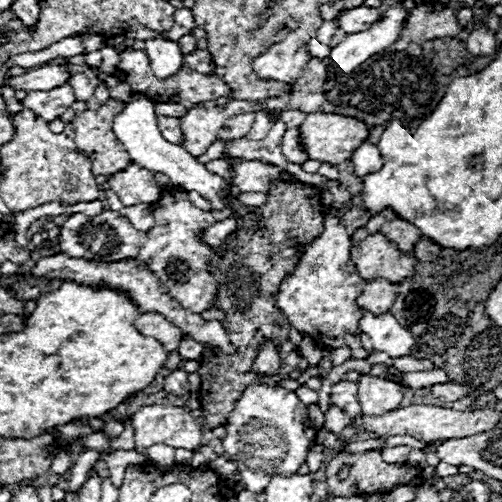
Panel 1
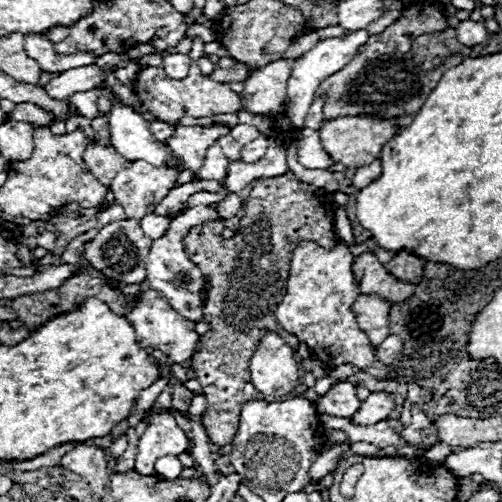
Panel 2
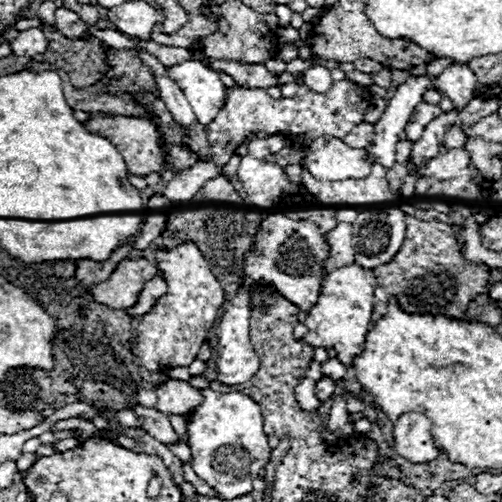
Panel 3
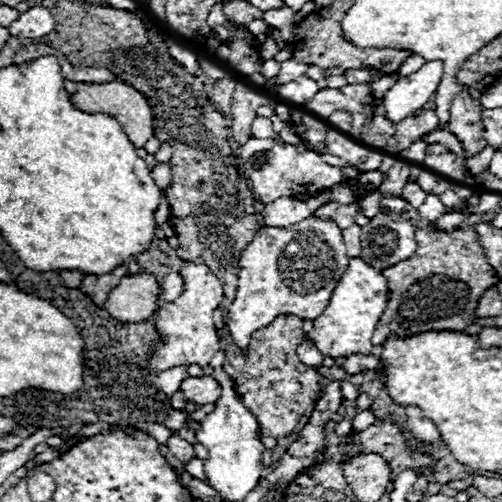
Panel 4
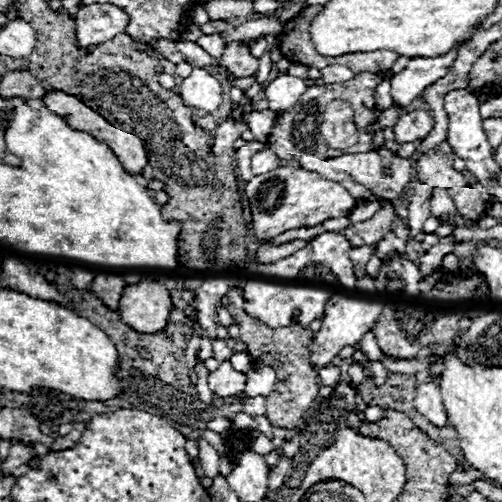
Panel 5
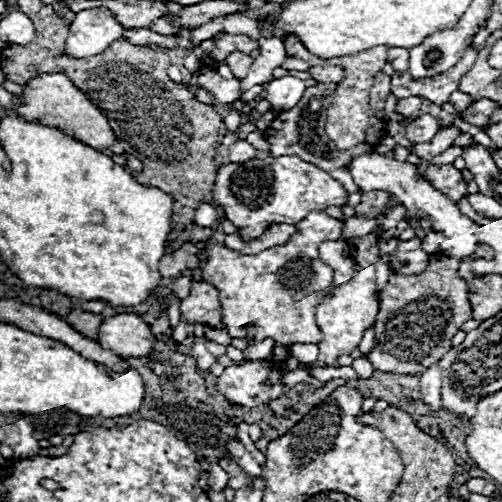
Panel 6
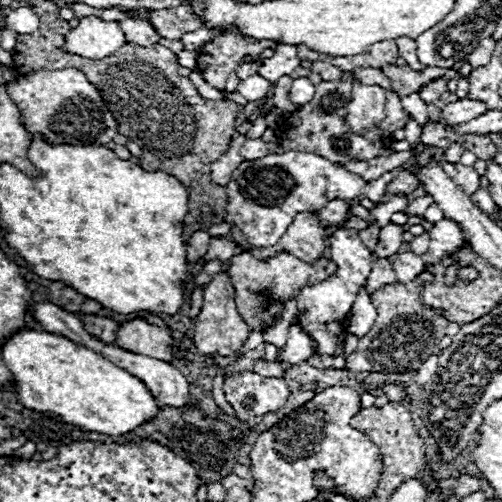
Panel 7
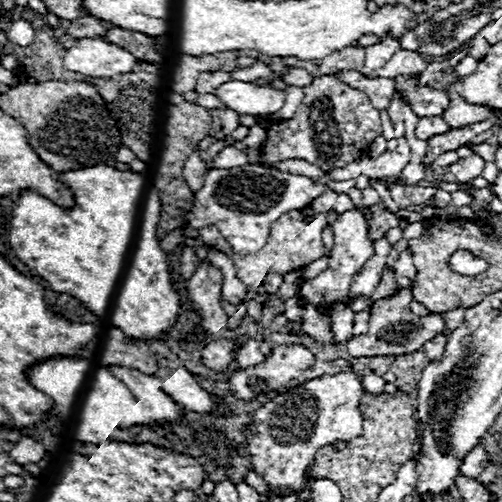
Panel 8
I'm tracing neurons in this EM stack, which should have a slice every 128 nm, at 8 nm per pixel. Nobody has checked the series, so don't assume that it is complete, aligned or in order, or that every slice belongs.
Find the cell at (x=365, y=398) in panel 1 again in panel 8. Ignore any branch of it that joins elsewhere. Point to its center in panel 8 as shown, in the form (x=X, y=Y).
(x=226, y=494)

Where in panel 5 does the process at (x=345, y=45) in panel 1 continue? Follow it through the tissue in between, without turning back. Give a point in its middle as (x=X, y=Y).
(x=200, y=90)

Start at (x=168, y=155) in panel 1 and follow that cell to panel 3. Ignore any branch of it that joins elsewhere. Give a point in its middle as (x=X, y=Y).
(x=411, y=94)

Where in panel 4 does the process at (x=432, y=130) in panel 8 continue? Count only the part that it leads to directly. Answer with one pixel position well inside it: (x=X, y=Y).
(x=425, y=123)

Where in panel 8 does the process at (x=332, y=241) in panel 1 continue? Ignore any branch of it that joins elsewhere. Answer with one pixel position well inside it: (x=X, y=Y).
(x=203, y=288)

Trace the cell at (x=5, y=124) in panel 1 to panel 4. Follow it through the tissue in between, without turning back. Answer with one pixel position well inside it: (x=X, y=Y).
(x=446, y=138)

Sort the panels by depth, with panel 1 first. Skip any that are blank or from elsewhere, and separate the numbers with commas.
1, 2, 3, 4, 5, 6, 7, 8

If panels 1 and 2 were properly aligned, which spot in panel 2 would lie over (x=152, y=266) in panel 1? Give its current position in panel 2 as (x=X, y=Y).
(x=161, y=275)

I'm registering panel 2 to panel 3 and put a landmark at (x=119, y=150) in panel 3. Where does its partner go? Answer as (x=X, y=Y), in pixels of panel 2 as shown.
(x=383, y=138)

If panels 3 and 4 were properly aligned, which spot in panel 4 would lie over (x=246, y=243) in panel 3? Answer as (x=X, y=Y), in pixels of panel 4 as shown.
(x=252, y=249)

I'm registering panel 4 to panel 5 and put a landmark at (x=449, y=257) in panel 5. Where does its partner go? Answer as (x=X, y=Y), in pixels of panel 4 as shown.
(x=446, y=224)

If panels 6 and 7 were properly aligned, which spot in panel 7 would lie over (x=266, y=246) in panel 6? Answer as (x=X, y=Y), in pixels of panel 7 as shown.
(x=278, y=241)

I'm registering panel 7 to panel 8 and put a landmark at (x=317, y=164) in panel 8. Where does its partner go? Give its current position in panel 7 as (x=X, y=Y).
(x=336, y=158)

